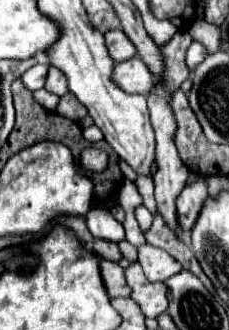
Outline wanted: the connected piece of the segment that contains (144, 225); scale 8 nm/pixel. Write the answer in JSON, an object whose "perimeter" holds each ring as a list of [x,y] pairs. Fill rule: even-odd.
{"perimeter":[[[139,206],[139,208],[135,210],[135,216],[137,216],[137,222],[139,222],[141,232],[147,232],[149,226],[151,226],[151,222],[153,222],[153,216],[149,214],[149,210],[145,210],[145,206]]]}

